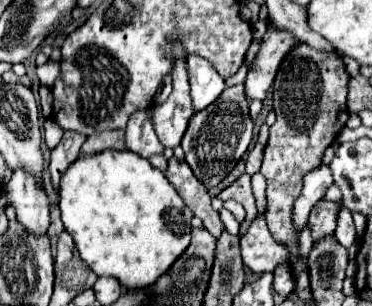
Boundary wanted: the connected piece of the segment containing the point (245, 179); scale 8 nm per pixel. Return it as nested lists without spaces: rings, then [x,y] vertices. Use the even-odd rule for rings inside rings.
[[[241,175],[231,187],[227,187],[225,191],[219,193],[219,199],[223,199],[223,201],[233,199],[233,201],[237,201],[237,203],[241,203],[245,207],[246,218],[240,224],[239,229],[239,233],[244,235],[257,216],[256,201],[255,197],[253,197],[253,191],[251,191],[251,177],[249,175]]]

